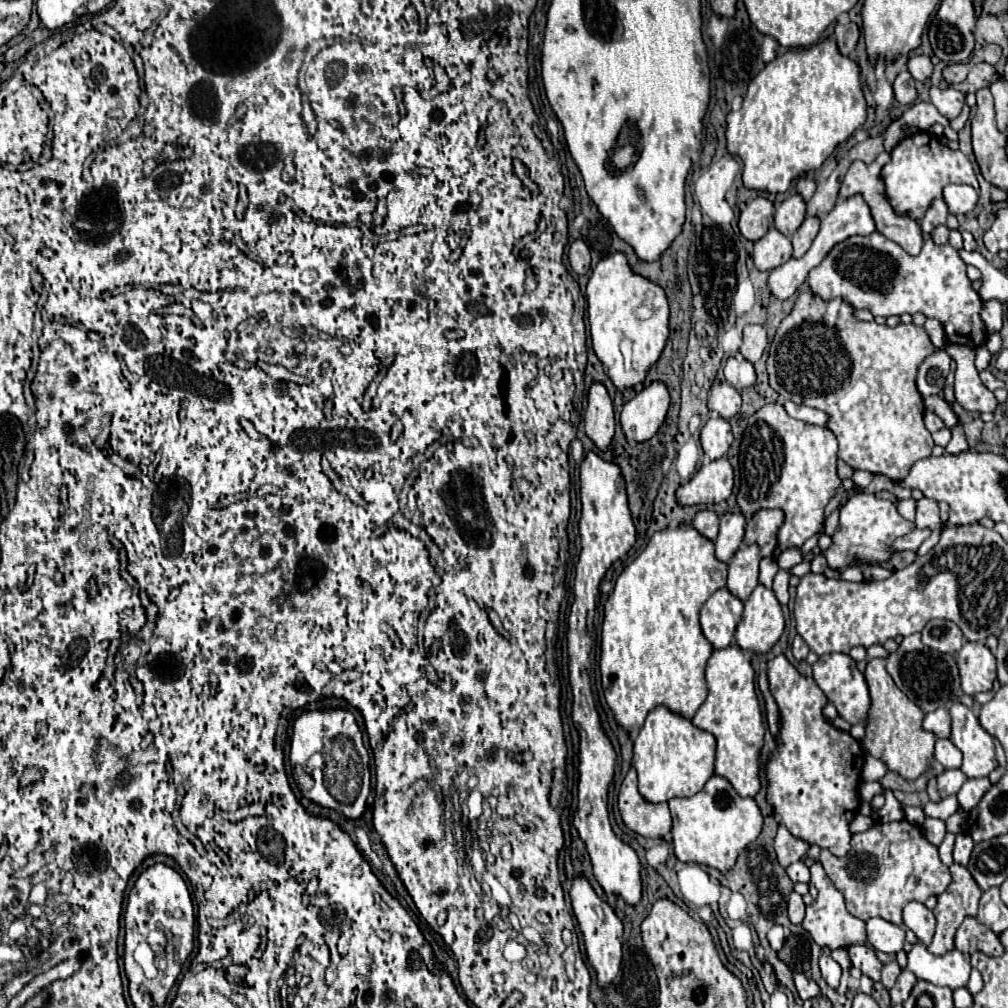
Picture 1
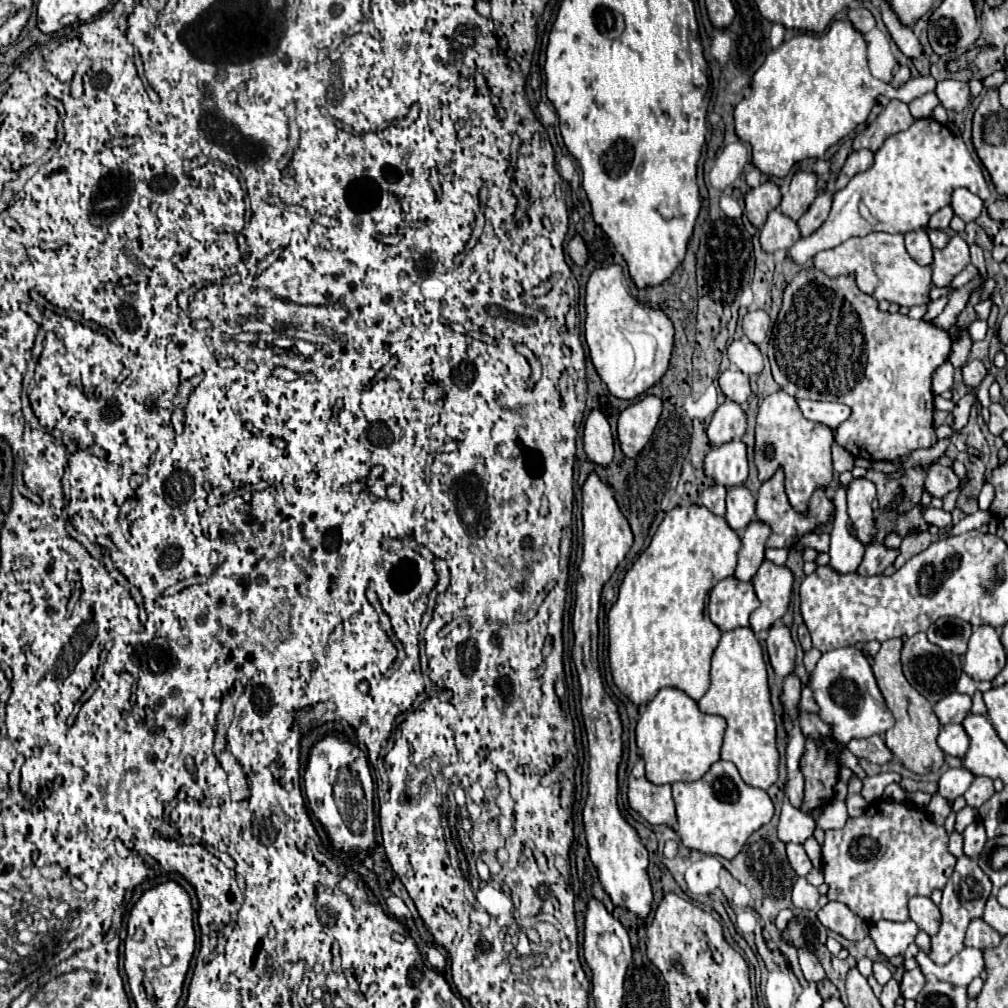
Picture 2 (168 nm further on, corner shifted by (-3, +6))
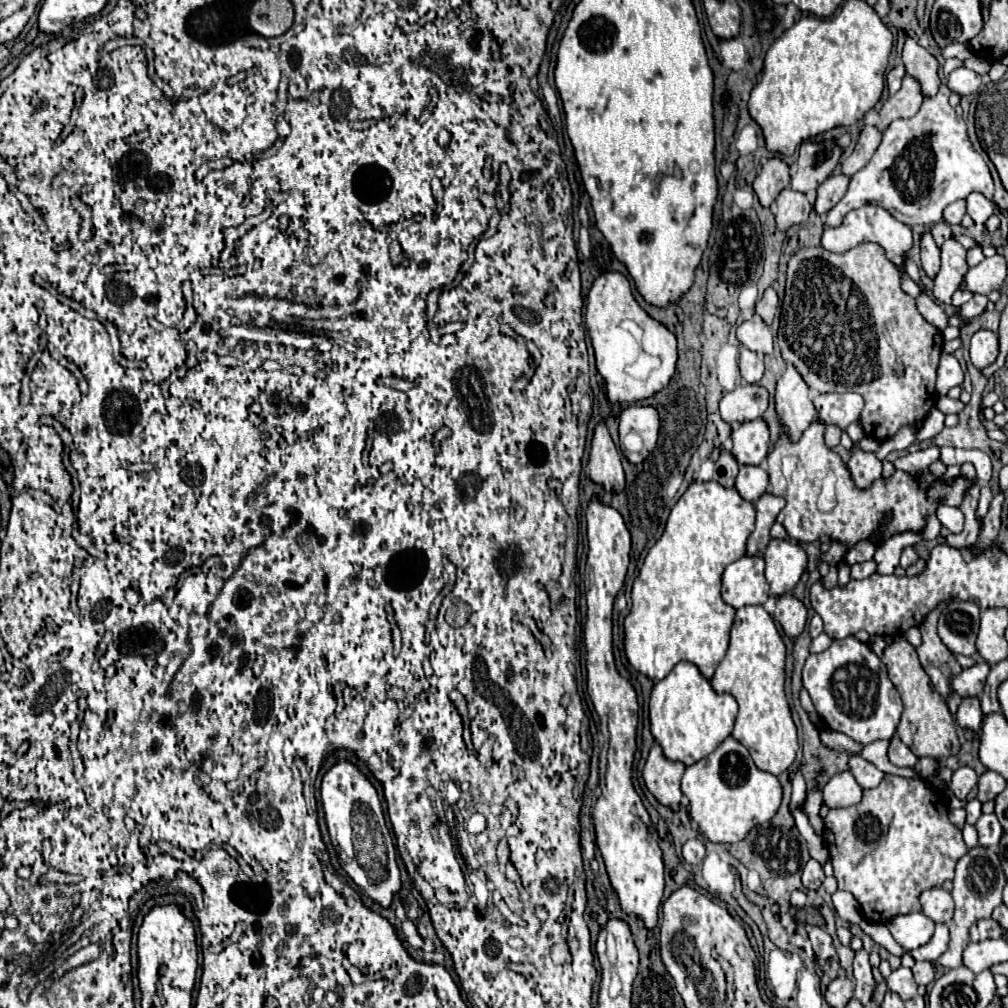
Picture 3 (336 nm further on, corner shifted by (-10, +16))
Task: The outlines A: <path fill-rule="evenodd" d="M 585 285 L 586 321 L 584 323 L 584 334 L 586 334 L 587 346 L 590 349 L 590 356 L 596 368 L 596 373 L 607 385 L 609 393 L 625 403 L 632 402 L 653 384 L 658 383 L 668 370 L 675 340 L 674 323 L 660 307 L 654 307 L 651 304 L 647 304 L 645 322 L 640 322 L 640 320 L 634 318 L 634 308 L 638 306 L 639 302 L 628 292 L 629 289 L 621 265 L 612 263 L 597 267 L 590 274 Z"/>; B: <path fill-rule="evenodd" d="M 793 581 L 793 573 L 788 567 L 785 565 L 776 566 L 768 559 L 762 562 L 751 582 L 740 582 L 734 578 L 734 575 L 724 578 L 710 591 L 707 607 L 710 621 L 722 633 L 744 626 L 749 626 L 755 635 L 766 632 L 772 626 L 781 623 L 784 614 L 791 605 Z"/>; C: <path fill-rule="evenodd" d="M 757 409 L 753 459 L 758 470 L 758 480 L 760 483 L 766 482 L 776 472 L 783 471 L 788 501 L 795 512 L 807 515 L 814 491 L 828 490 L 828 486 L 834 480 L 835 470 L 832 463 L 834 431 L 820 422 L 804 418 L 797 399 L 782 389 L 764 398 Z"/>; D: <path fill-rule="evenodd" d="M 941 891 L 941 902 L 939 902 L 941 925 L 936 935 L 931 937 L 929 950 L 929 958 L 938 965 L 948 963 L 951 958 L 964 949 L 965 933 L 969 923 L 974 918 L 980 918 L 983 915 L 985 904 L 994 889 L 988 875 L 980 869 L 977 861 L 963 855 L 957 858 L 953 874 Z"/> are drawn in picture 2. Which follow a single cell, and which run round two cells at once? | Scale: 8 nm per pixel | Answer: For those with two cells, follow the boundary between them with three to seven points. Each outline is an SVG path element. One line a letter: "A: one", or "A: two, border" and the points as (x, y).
A: one
B: two, border (751, 582), (753, 592), (759, 604), (749, 616), (749, 625)
C: one
D: one

